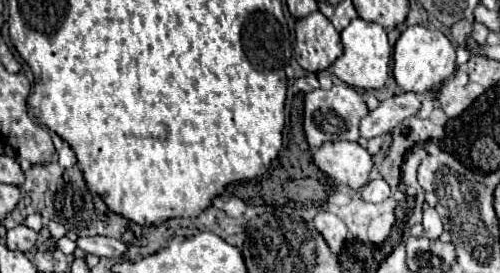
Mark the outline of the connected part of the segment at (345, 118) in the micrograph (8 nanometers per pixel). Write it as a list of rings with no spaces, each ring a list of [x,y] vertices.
[[[333,85],[329,91],[315,89],[305,95],[305,117],[303,131],[311,149],[321,147],[327,141],[357,141],[359,139],[359,121],[367,115],[367,105],[363,95],[349,85]]]

